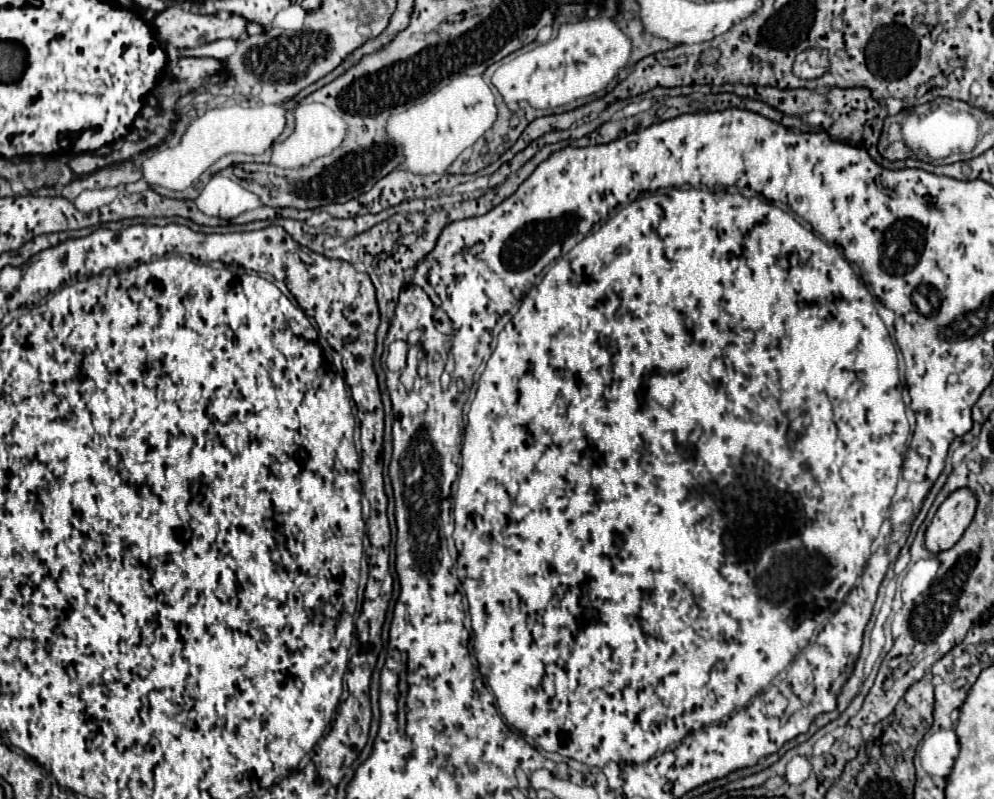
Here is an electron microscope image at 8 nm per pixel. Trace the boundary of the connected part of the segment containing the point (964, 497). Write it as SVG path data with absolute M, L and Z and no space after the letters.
M969 490L953 492L937 510L925 530L925 548L933 554L949 550L973 520L977 500Z

